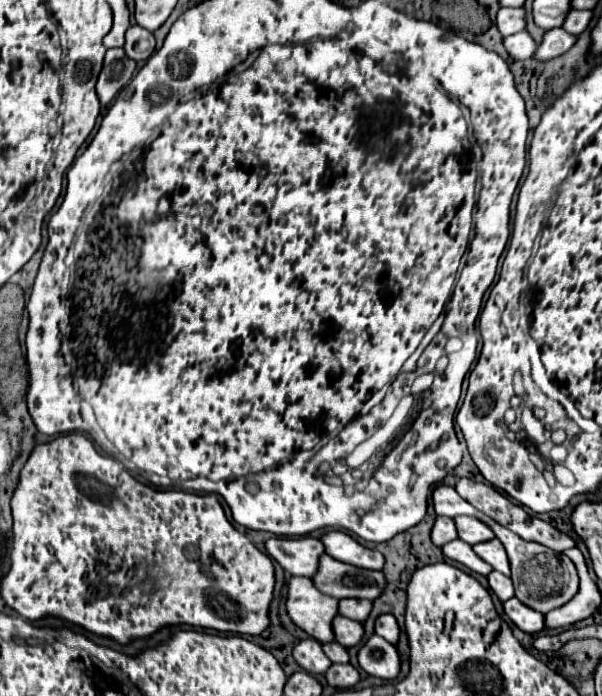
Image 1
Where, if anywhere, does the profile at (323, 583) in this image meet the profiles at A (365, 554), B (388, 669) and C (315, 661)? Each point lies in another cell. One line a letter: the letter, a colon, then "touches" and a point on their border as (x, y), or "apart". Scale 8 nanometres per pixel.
A: touches (350, 563)
B: apart
C: apart

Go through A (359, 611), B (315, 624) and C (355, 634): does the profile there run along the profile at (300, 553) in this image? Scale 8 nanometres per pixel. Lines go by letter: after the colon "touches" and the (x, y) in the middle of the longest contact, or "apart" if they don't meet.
A: apart
B: touches (300, 576)
C: apart

